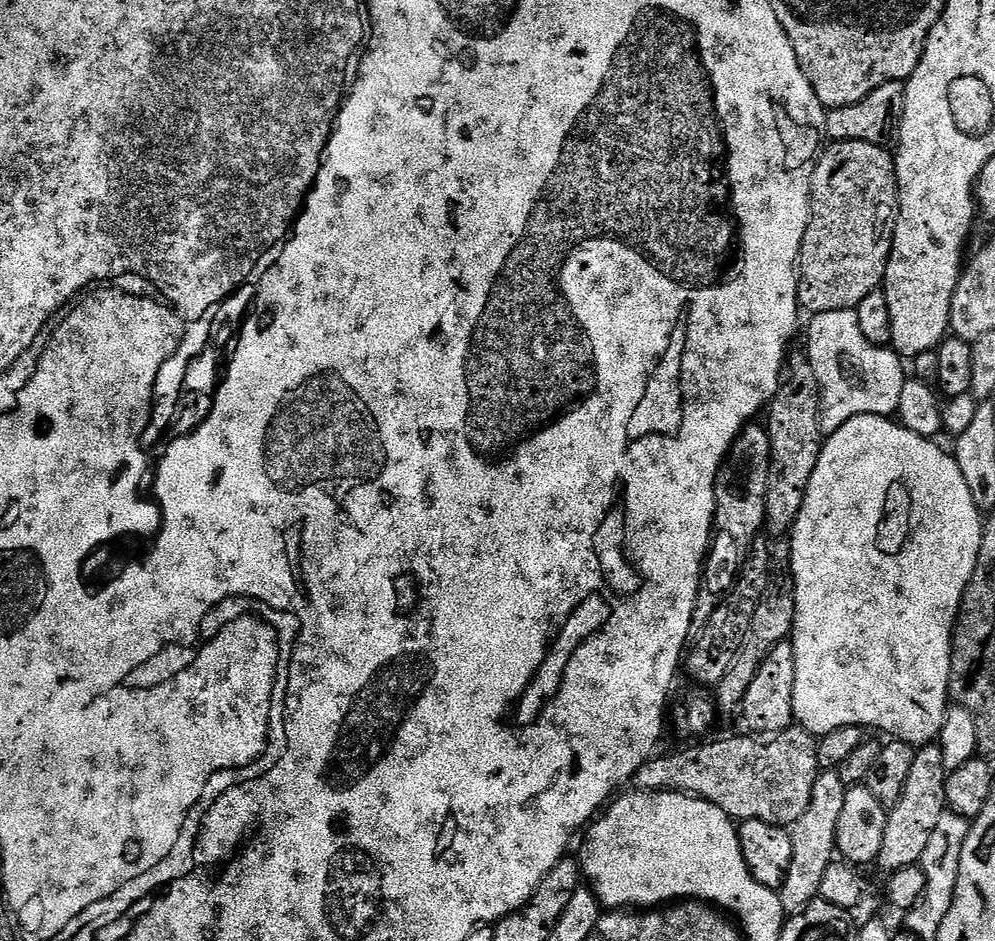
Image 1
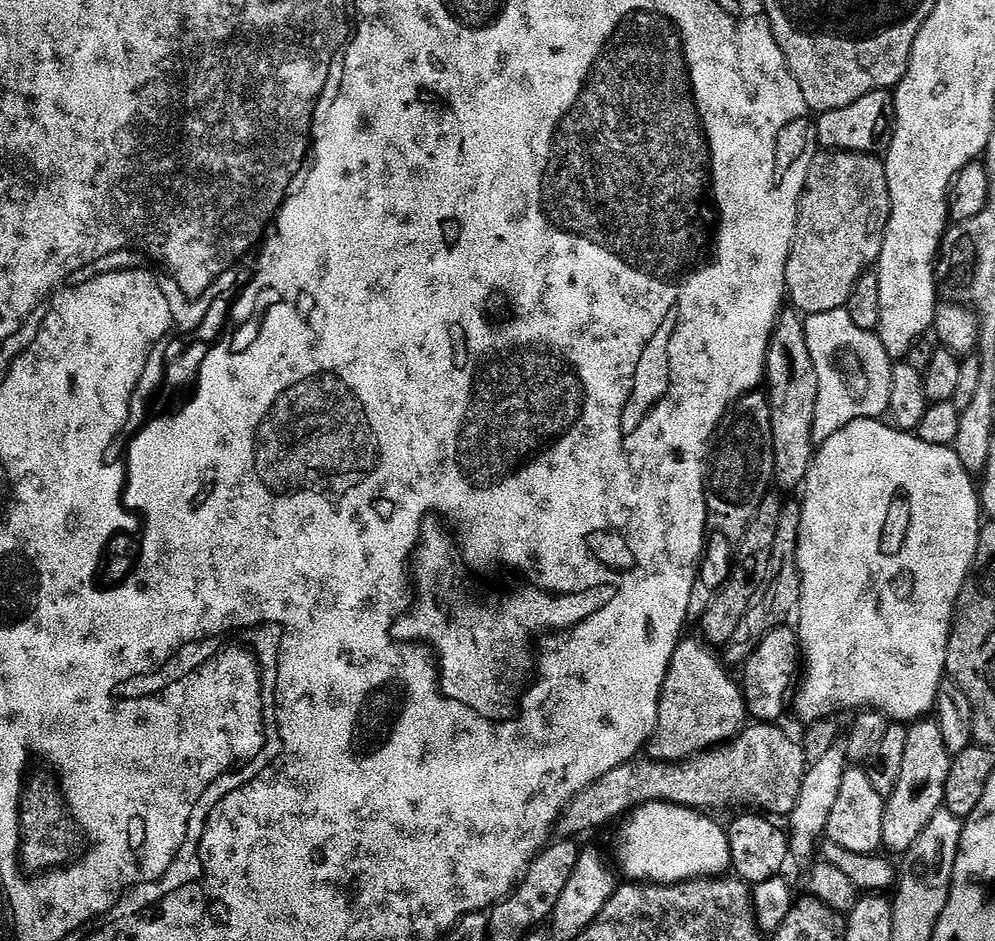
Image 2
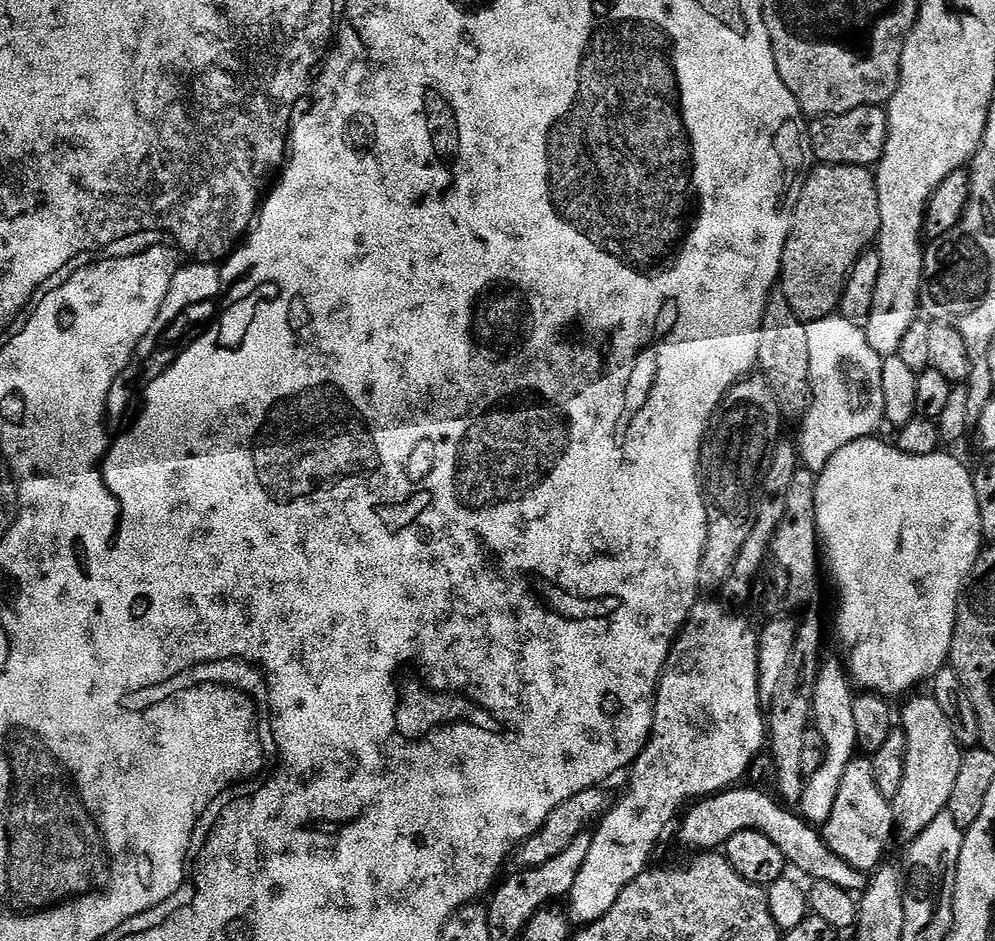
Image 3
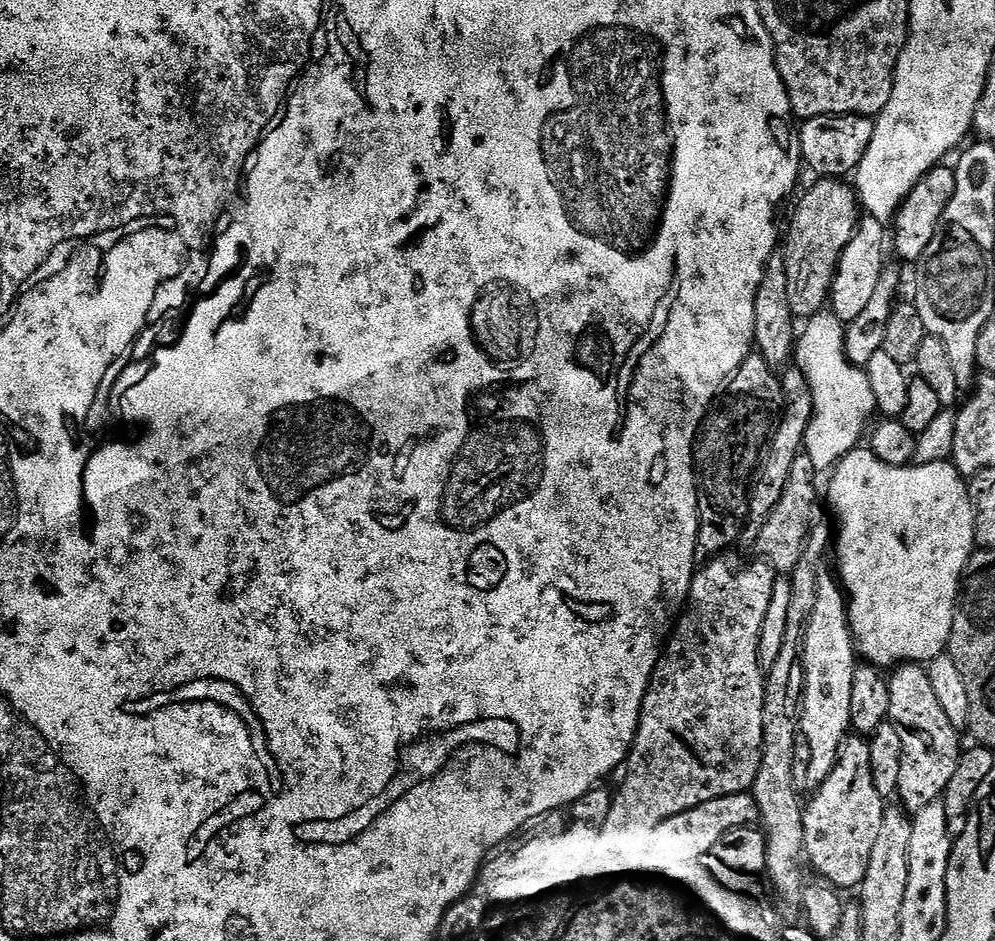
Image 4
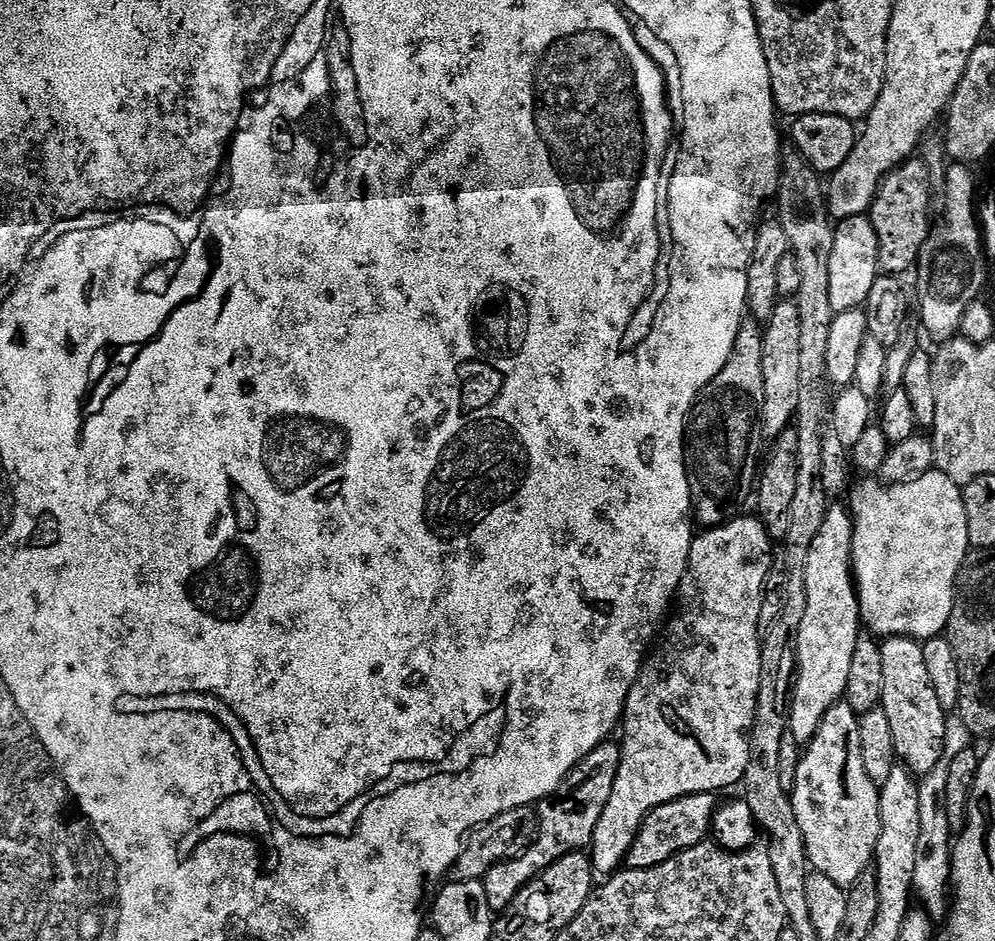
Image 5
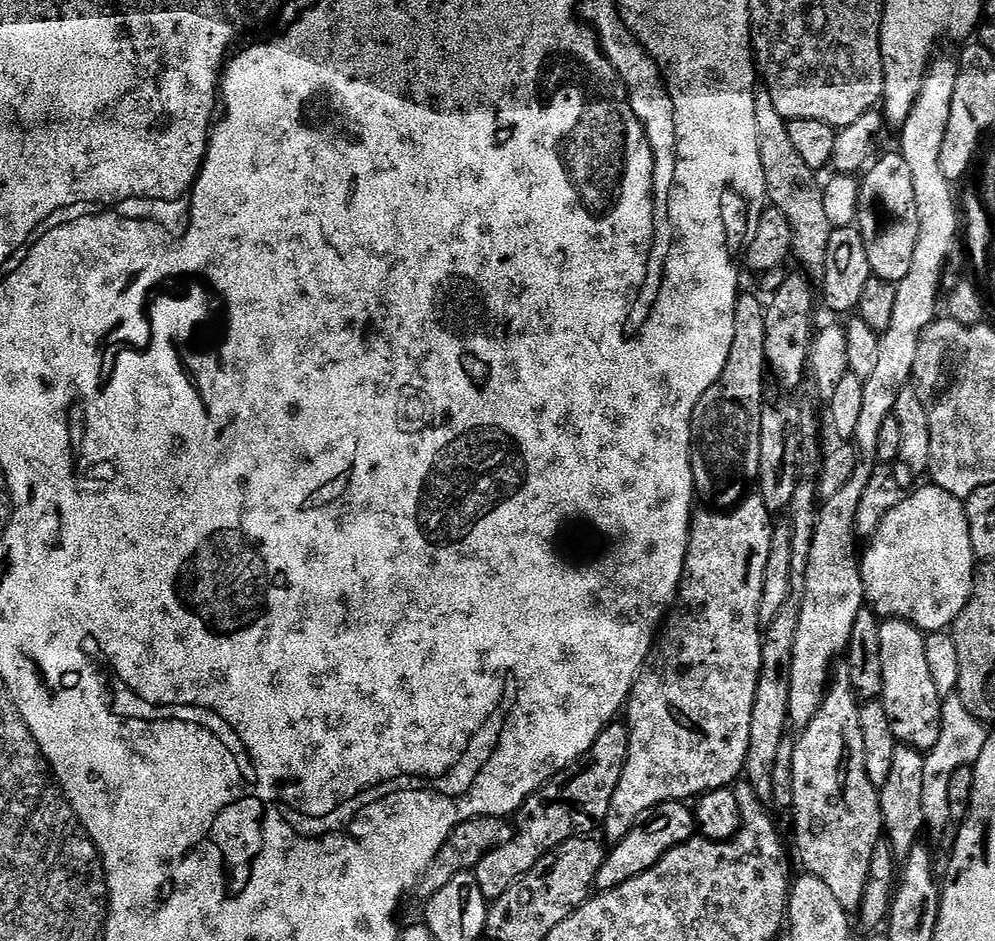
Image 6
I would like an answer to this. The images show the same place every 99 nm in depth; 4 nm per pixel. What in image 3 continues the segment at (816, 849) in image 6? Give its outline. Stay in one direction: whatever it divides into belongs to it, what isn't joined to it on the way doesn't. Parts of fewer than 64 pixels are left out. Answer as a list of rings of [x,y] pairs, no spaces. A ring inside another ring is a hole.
[[[854,758],[846,766],[842,784],[838,786],[838,796],[834,798],[834,808],[828,819],[823,821],[824,841],[840,858],[846,858],[851,865],[865,872],[875,869],[885,859],[888,839],[894,836],[894,817],[892,800],[878,790],[874,782],[874,770],[871,759]]]

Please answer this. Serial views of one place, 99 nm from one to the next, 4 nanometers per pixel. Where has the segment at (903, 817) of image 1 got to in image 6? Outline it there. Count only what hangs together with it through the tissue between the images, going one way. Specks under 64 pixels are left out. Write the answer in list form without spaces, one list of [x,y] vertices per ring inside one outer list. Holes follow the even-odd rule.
[[[885,619],[880,626],[878,639],[882,645],[882,686],[884,695],[882,703],[886,710],[886,718],[890,718],[897,741],[927,754],[934,746],[938,746],[938,734],[942,730],[942,697],[934,686],[933,675],[930,674],[929,663],[926,662],[925,633],[905,620]]]

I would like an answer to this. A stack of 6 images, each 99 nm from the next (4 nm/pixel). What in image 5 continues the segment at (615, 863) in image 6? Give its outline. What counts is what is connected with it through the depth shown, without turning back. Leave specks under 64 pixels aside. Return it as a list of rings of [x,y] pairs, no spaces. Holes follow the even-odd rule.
[[[699,792],[693,796],[683,796],[674,802],[666,802],[650,812],[644,820],[644,825],[640,827],[640,833],[630,846],[627,867],[653,868],[679,852],[685,852],[688,848],[705,843],[712,831],[712,820],[716,817],[718,807],[716,799],[713,793]]]

